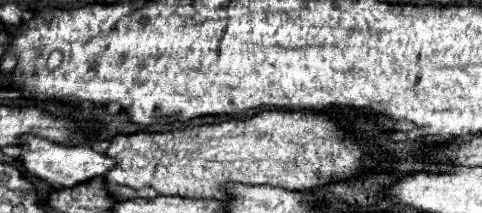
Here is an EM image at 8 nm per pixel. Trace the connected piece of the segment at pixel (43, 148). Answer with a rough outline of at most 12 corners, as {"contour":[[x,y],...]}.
{"contour":[[24,138],[24,170],[52,186],[94,180],[116,166],[86,144]]}

